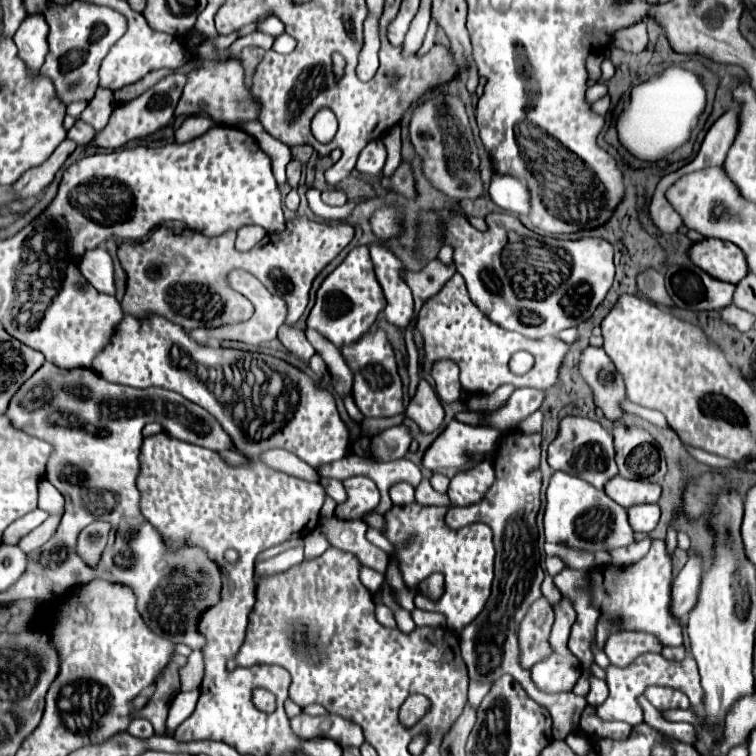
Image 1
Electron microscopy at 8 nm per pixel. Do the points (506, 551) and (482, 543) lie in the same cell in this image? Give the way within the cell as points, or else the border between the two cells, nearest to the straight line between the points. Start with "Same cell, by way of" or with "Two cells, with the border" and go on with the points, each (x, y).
Two cells, with the border (449, 507), (445, 516), (445, 522), (450, 529), (457, 531), (469, 524), (485, 523), (493, 531), (496, 558), (494, 561), (491, 595), (487, 602)

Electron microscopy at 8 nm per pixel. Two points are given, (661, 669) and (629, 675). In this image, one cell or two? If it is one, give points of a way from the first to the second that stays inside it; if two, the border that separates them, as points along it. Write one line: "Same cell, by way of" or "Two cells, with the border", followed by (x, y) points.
Same cell, by way of (646, 670), (632, 671)

